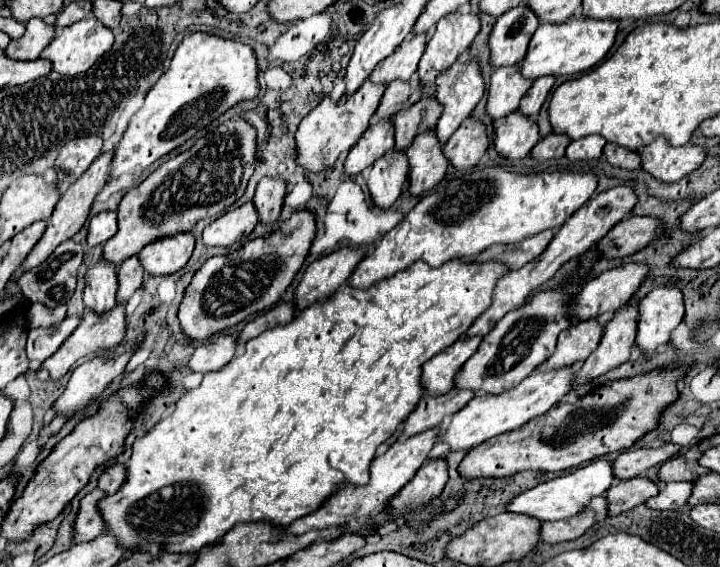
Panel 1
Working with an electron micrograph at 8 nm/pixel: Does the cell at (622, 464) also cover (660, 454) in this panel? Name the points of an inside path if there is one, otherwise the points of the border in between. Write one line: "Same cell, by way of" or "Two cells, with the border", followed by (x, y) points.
Same cell, by way of (633, 465)

